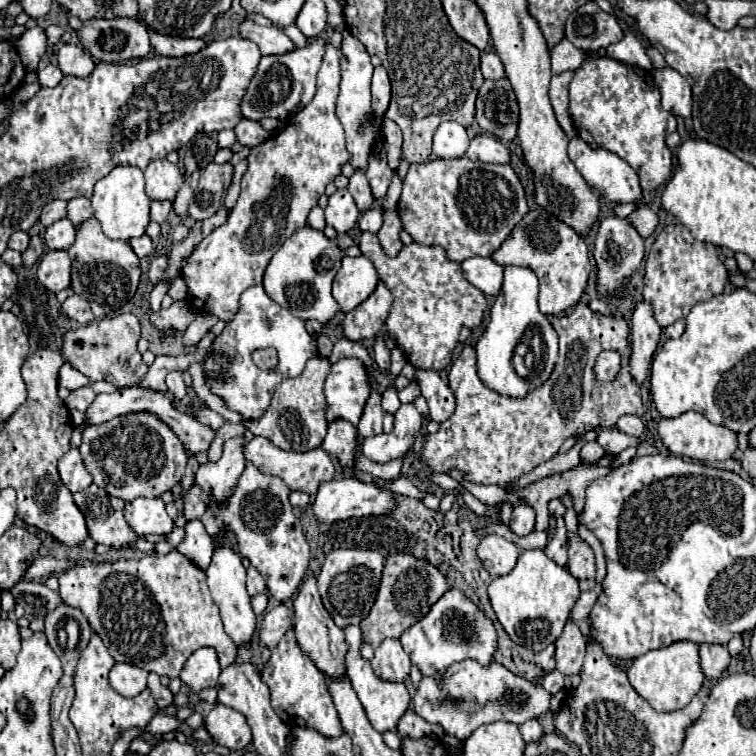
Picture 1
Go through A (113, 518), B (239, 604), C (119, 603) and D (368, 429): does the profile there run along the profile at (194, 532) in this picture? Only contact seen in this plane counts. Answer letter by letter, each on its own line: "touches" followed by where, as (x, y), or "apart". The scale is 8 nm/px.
A: apart
B: touches (212, 556)
C: touches (190, 559)
D: apart

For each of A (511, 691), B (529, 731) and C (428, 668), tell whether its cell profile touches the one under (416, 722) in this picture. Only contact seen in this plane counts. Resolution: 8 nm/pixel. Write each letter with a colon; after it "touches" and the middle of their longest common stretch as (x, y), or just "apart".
A: touches (426, 720)
B: apart
C: apart

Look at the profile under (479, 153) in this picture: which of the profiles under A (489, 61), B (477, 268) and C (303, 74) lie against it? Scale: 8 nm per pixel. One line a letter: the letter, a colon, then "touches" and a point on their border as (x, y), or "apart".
A: apart
B: apart
C: apart

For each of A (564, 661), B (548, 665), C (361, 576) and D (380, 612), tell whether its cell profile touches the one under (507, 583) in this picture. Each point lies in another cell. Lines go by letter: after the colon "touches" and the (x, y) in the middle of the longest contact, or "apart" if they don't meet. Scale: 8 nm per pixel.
A: touches (562, 630)
B: touches (544, 647)
C: apart
D: apart

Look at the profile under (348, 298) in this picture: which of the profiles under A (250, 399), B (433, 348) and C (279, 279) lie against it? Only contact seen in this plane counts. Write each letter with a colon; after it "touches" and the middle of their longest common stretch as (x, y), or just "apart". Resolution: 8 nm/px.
A: apart
B: touches (373, 265)
C: touches (332, 283)

